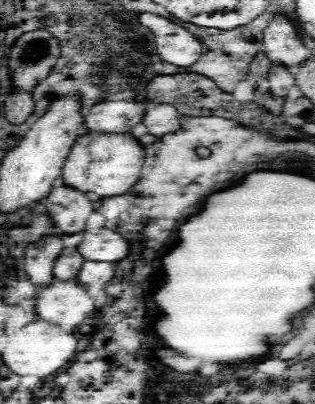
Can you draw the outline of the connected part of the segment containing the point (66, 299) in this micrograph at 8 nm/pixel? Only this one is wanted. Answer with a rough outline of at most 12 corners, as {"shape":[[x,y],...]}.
{"shape":[[84,282],[38,292],[38,320],[74,328],[94,312]]}

